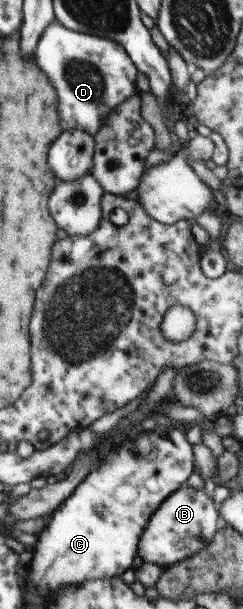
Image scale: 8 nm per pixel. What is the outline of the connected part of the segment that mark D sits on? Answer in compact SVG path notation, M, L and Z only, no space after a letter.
M50 25L44 31L40 43L36 45L36 63L40 65L40 69L50 77L50 81L56 87L58 103L60 103L58 111L60 111L60 117L62 117L63 131L81 129L91 136L96 135L105 122L105 117L114 112L134 92L138 91L136 77L138 77L139 69L130 59L123 45L100 36L68 31L66 27L60 27L60 25Z

